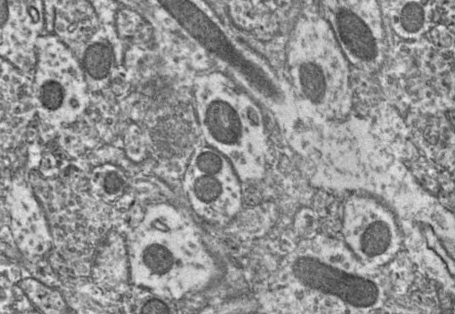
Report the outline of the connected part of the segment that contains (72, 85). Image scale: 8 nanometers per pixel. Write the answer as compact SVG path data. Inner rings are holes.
M43 33L36 40L37 63L33 71L35 117L38 119L39 141L44 148L54 145L60 131L74 126L78 118L89 109L89 95L82 67L73 52L54 33Z

